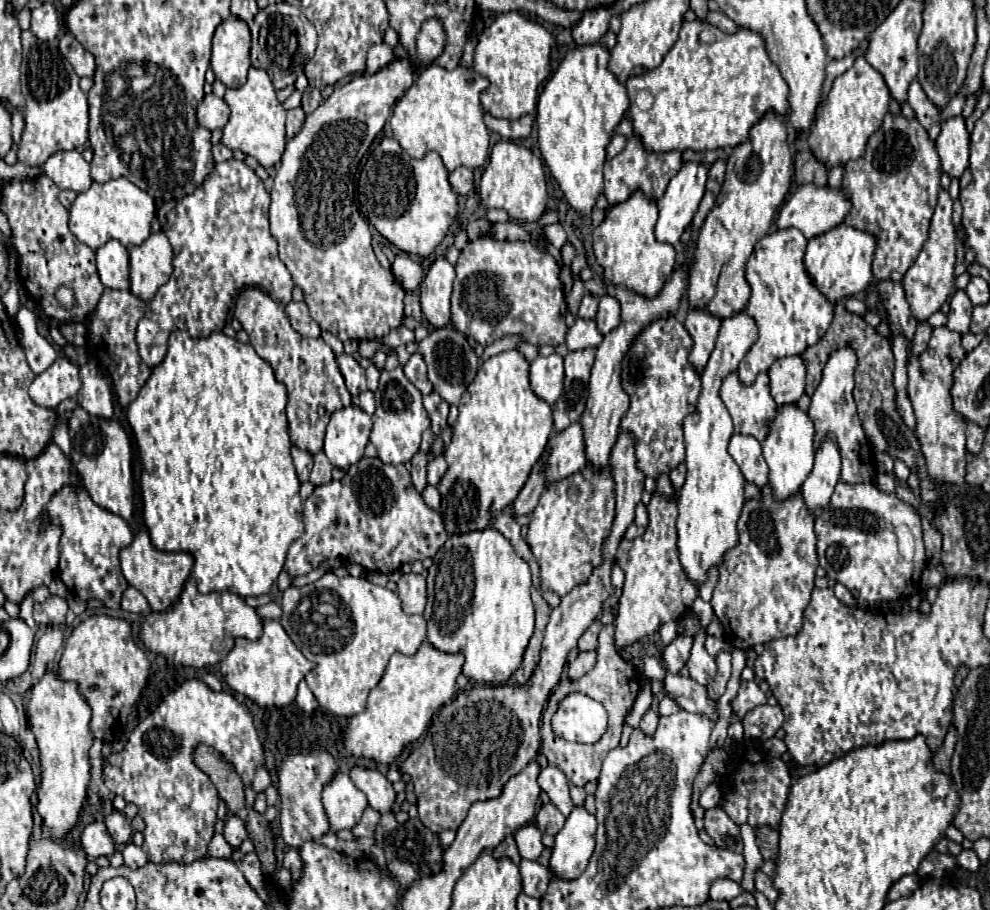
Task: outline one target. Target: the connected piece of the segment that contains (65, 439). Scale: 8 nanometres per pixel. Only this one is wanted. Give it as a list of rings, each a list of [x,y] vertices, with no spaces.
[[[62,422],[56,424],[54,434],[52,434],[52,440],[62,448],[62,452],[64,452],[66,456],[70,456],[70,436],[68,436],[68,430],[64,428]]]

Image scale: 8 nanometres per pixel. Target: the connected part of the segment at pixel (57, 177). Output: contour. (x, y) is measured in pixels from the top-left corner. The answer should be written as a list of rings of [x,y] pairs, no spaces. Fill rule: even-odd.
[[[78,150],[52,154],[44,164],[44,174],[48,178],[52,178],[58,188],[62,188],[62,190],[72,188],[78,194],[86,192],[92,184],[90,166]]]

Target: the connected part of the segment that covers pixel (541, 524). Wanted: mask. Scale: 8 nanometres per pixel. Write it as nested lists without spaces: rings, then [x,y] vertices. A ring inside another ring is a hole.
[[[592,464],[580,472],[548,484],[538,506],[530,514],[526,542],[540,562],[542,588],[566,596],[574,586],[584,584],[592,570],[602,566],[602,544],[608,538],[616,516],[616,494],[612,466],[596,470]]]

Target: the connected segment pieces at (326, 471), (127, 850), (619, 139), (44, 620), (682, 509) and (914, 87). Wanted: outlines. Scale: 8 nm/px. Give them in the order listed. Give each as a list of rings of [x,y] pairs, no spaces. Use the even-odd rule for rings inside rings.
[[[320,450],[318,454],[314,454],[314,468],[310,472],[310,482],[314,486],[320,486],[320,484],[326,484],[328,480],[332,480],[332,464],[330,460],[326,458],[326,454]]]
[[[128,842],[128,844],[124,846],[122,854],[124,854],[124,864],[126,864],[128,868],[132,868],[132,870],[136,870],[136,868],[140,868],[140,866],[144,866],[144,864],[148,862],[146,852],[144,852],[142,848],[138,848],[136,844],[132,844],[132,842]]]
[[[614,136],[614,138],[608,142],[608,146],[606,146],[606,158],[608,158],[608,160],[614,158],[614,156],[624,148],[624,144],[626,144],[626,138],[624,138],[624,136]]]
[[[48,596],[42,604],[34,604],[34,620],[36,624],[60,626],[66,620],[68,604],[60,596]]]
[[[740,310],[736,316],[724,318],[722,326],[720,326],[720,334],[716,340],[716,346],[710,354],[710,360],[706,364],[706,368],[702,370],[700,378],[702,378],[702,390],[698,396],[698,404],[696,410],[692,414],[688,414],[684,418],[684,444],[686,444],[686,466],[688,466],[688,474],[686,474],[686,482],[678,492],[678,550],[680,550],[680,562],[684,566],[684,570],[688,572],[690,580],[698,580],[700,584],[706,580],[706,572],[712,566],[720,564],[720,556],[724,556],[724,552],[728,548],[732,548],[732,544],[736,544],[738,540],[738,532],[736,532],[736,522],[740,516],[740,510],[744,506],[744,476],[738,468],[738,464],[732,460],[732,456],[728,454],[728,440],[734,434],[732,430],[732,418],[728,408],[724,406],[722,398],[720,398],[720,384],[722,380],[734,372],[740,364],[740,360],[744,358],[744,354],[748,352],[748,348],[758,340],[758,328],[756,322],[752,320],[752,316],[746,314],[746,310]]]
[[[912,80],[910,86],[908,86],[908,104],[914,110],[916,120],[926,128],[930,140],[936,142],[936,138],[940,134],[940,126],[942,126],[940,110],[924,96],[924,90],[920,88],[918,80]]]

